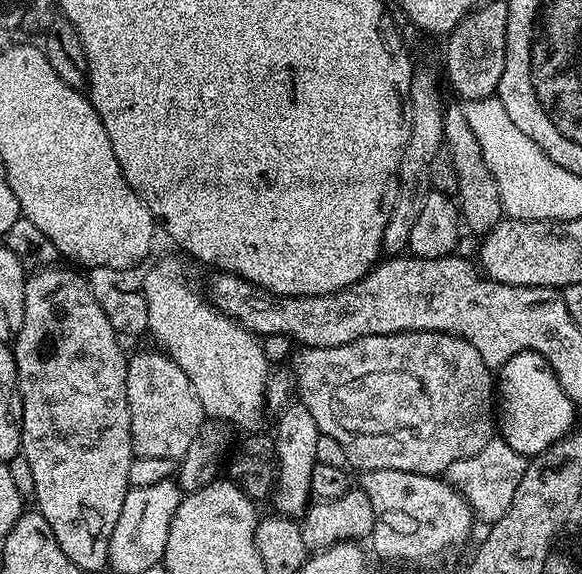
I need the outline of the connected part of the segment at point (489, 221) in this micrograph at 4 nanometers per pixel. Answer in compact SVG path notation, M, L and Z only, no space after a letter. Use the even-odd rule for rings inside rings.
M452 104L446 106L444 112L444 146L450 151L450 159L456 168L456 184L458 193L456 205L460 211L461 221L477 236L484 236L492 227L502 221L504 211L500 192L496 188L496 180L484 160L484 152L480 152L480 144L476 144L476 135L468 128L468 116L464 116L462 106Z

